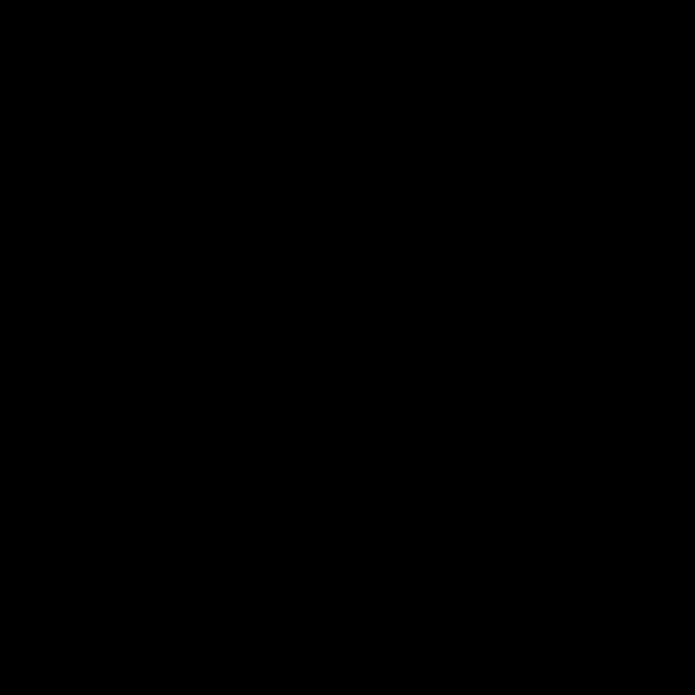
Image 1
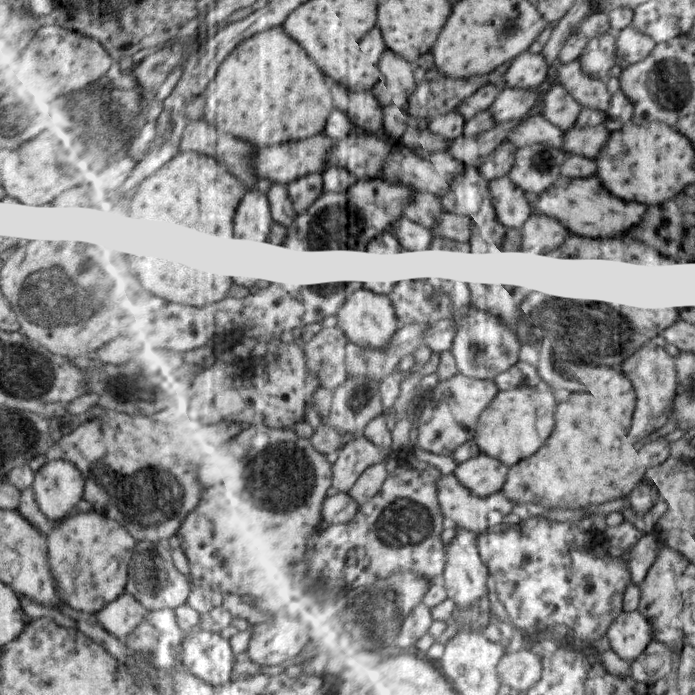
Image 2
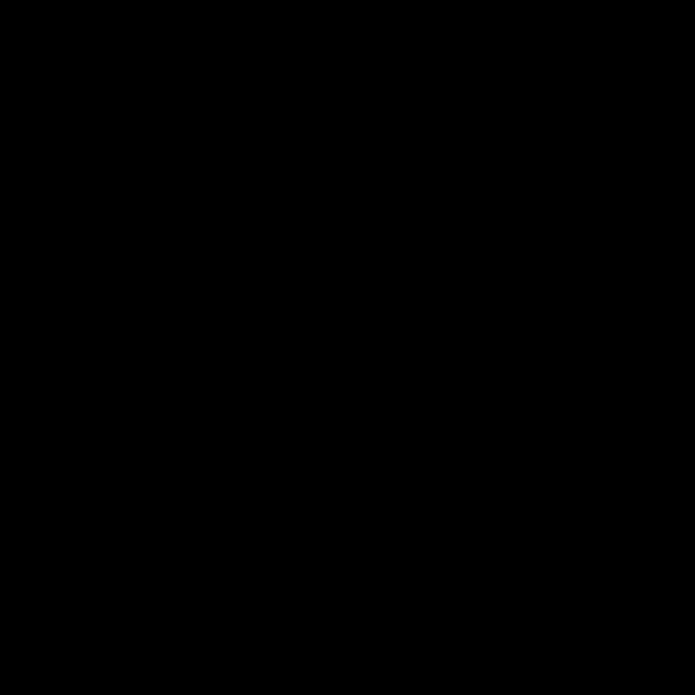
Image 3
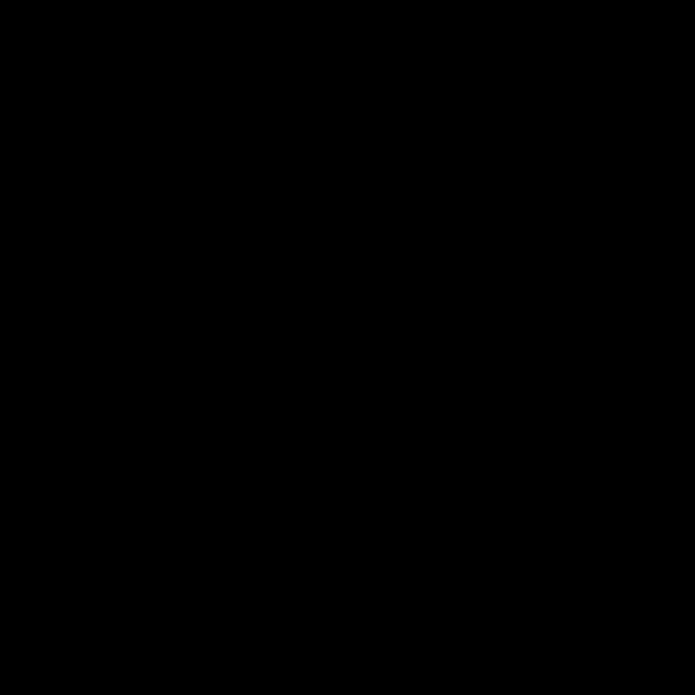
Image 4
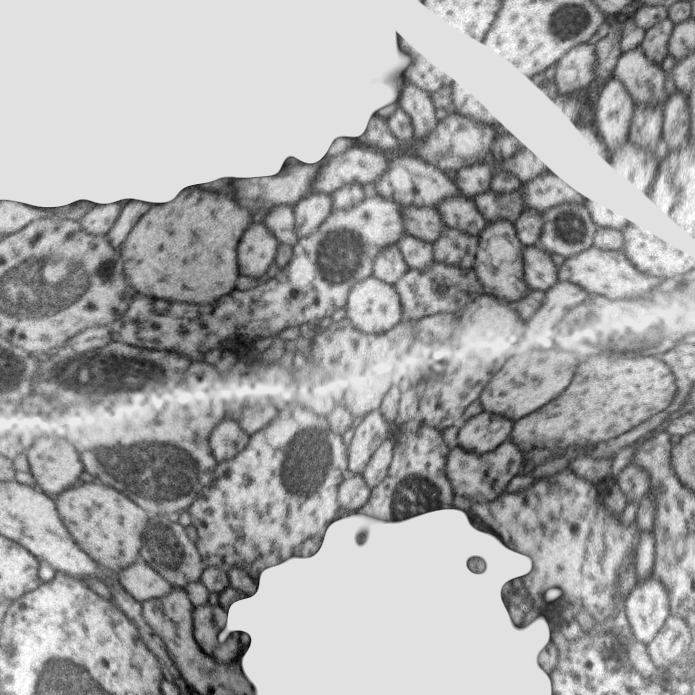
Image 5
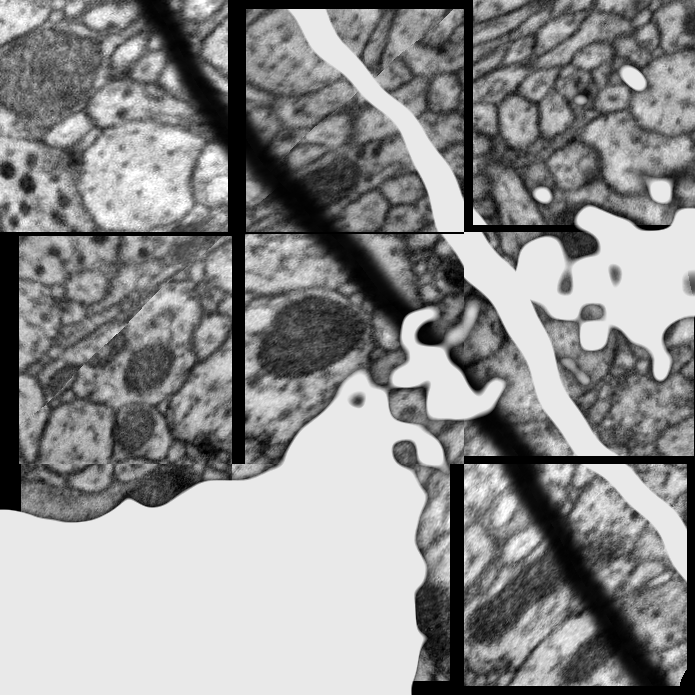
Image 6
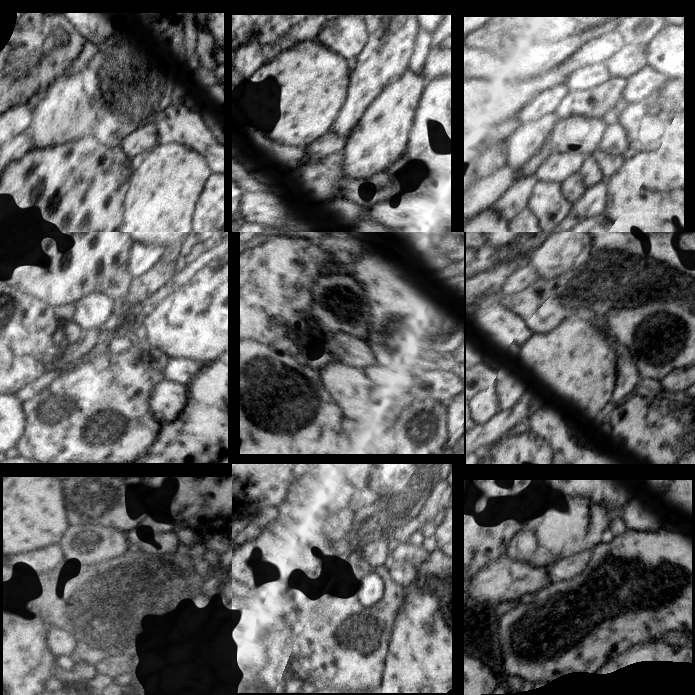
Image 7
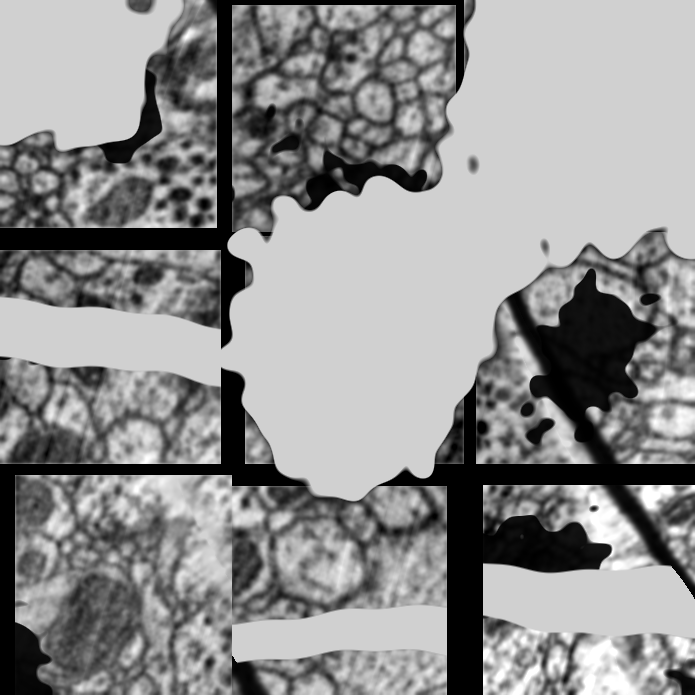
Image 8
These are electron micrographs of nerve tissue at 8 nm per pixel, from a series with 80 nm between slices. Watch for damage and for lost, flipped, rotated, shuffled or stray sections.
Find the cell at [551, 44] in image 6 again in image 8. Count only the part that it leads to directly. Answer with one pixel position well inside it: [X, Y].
[421, 48]

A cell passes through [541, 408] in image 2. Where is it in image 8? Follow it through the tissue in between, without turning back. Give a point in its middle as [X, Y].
[315, 561]

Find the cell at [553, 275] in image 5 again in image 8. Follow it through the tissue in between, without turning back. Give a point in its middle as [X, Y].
[375, 102]

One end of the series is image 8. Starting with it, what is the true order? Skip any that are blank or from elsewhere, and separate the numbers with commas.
8, 7, 6, 2, 5

